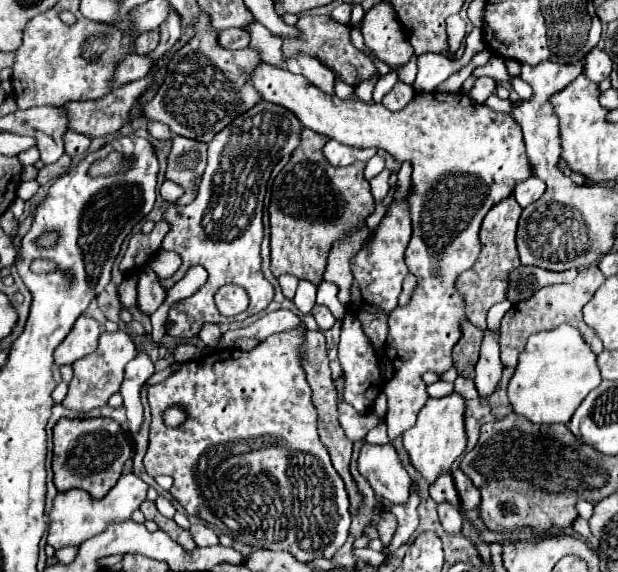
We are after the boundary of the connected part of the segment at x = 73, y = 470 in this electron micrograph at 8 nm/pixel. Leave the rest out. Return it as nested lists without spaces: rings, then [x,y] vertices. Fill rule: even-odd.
[[[60,419],[54,425],[54,483],[58,491],[80,487],[90,491],[94,499],[102,499],[120,479],[124,463],[132,455],[132,437],[114,419]]]

